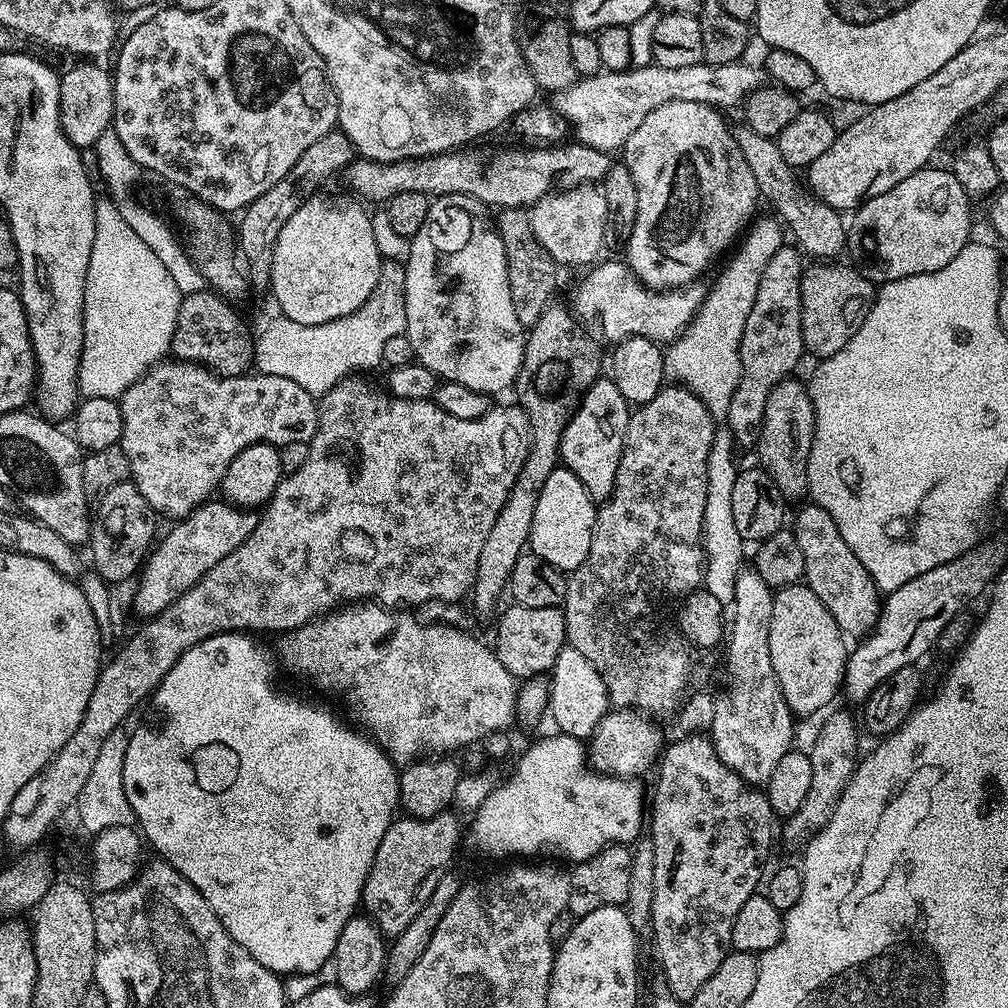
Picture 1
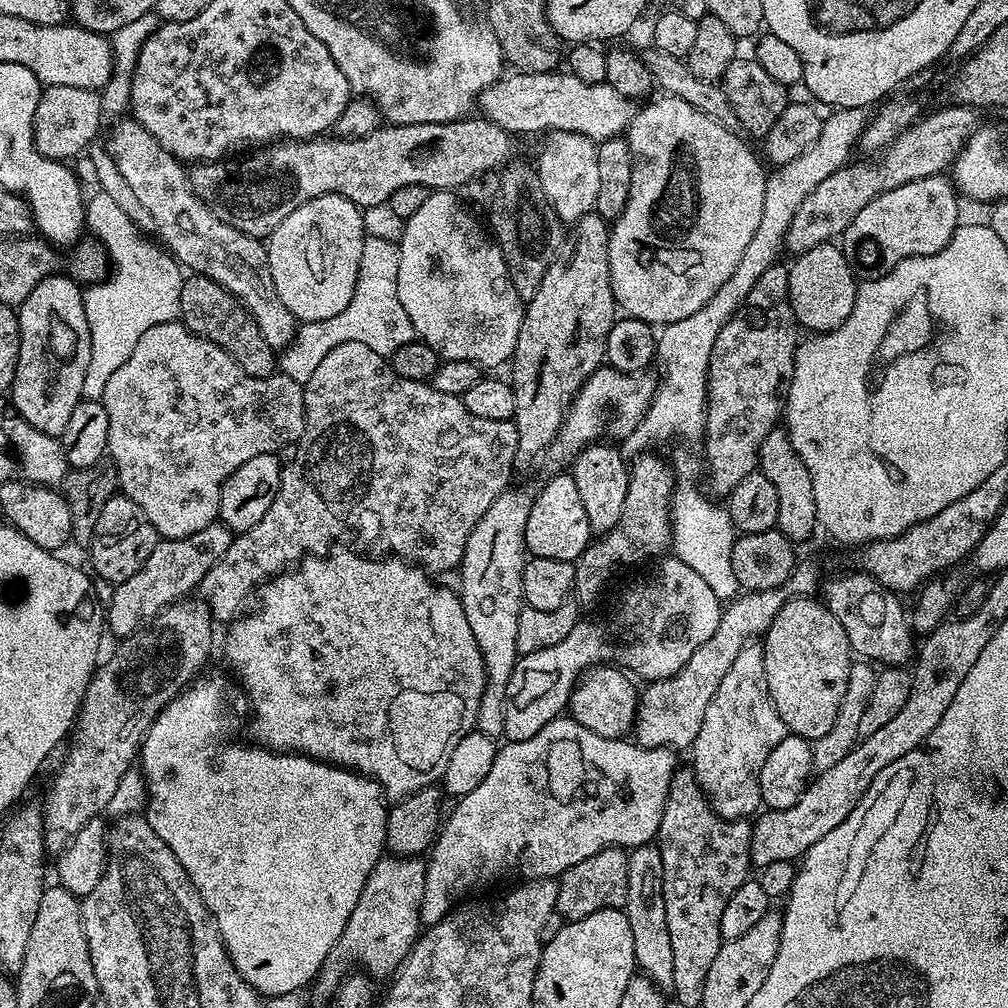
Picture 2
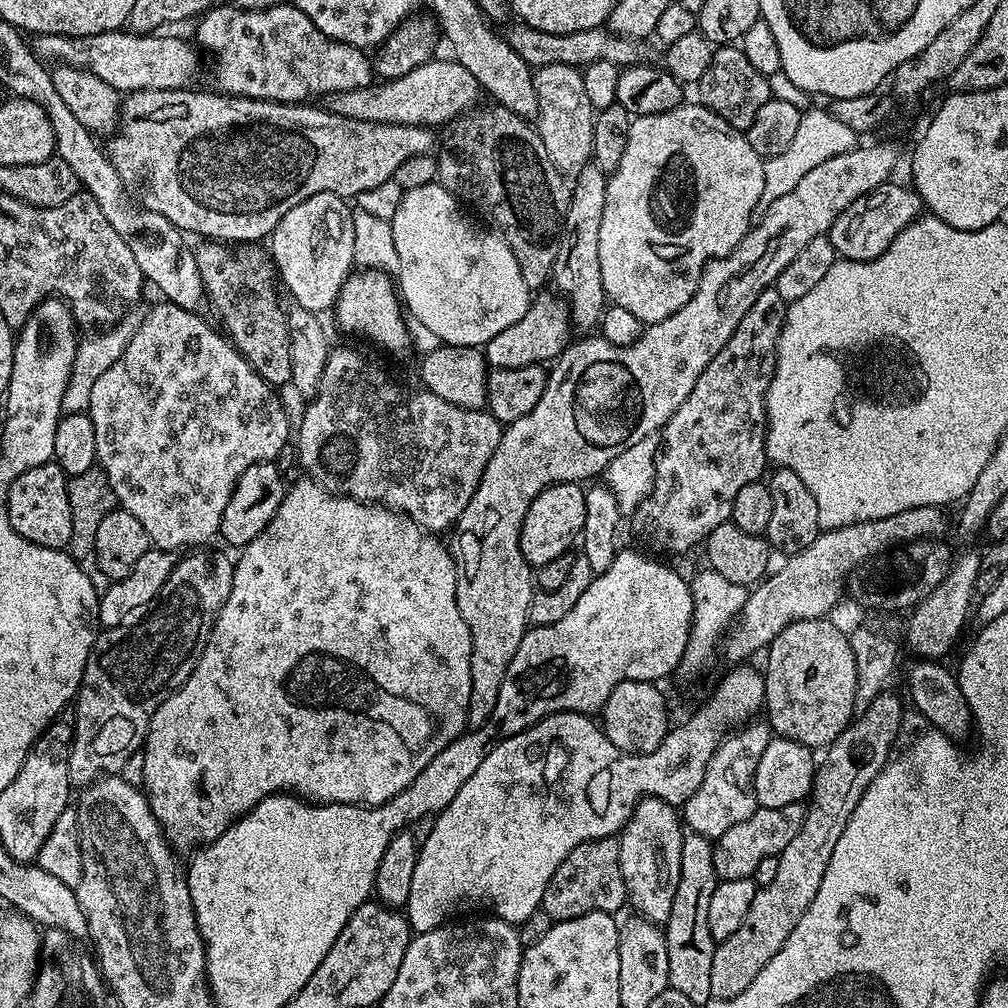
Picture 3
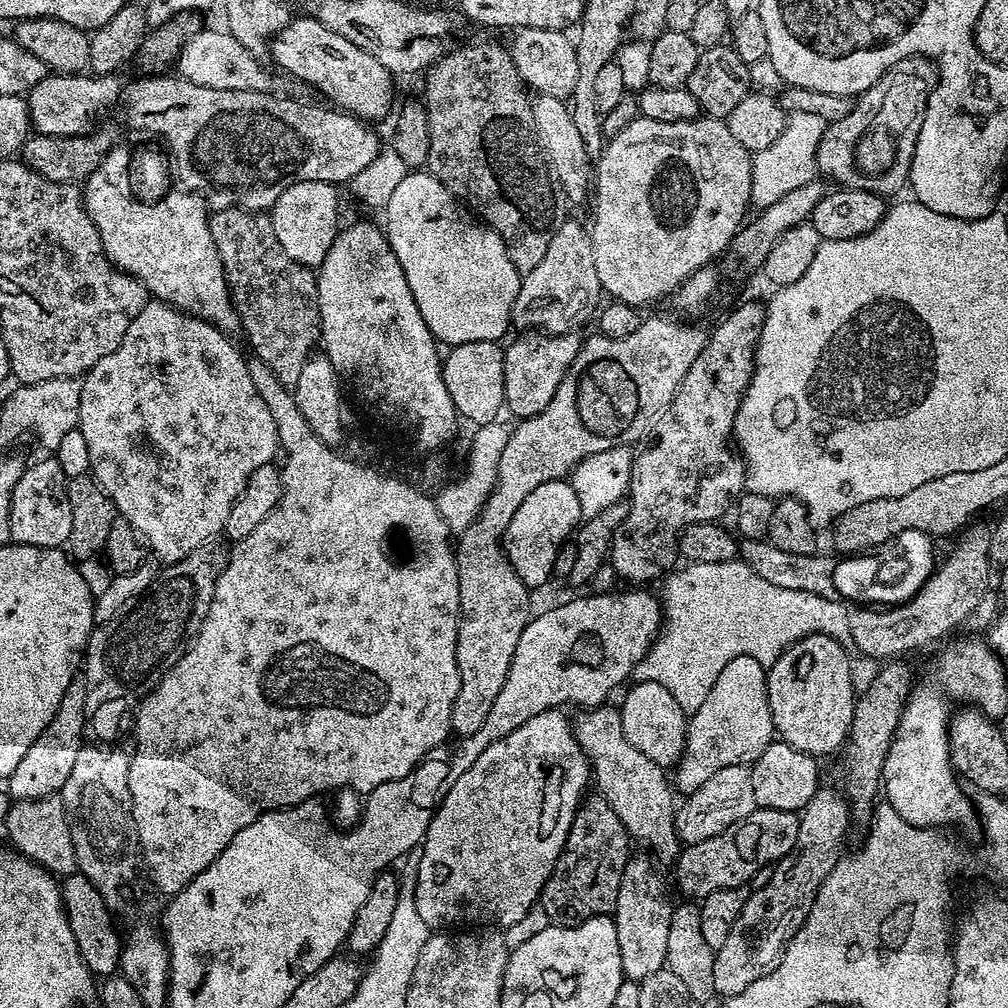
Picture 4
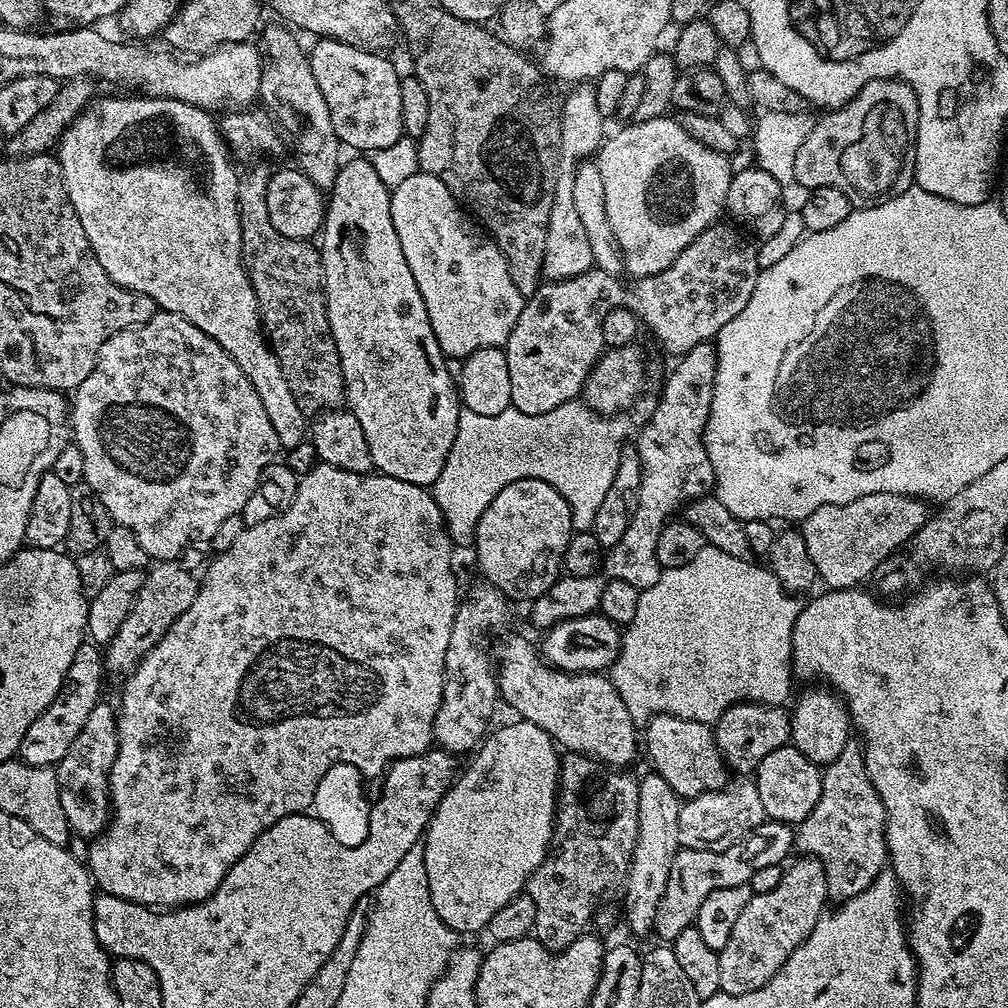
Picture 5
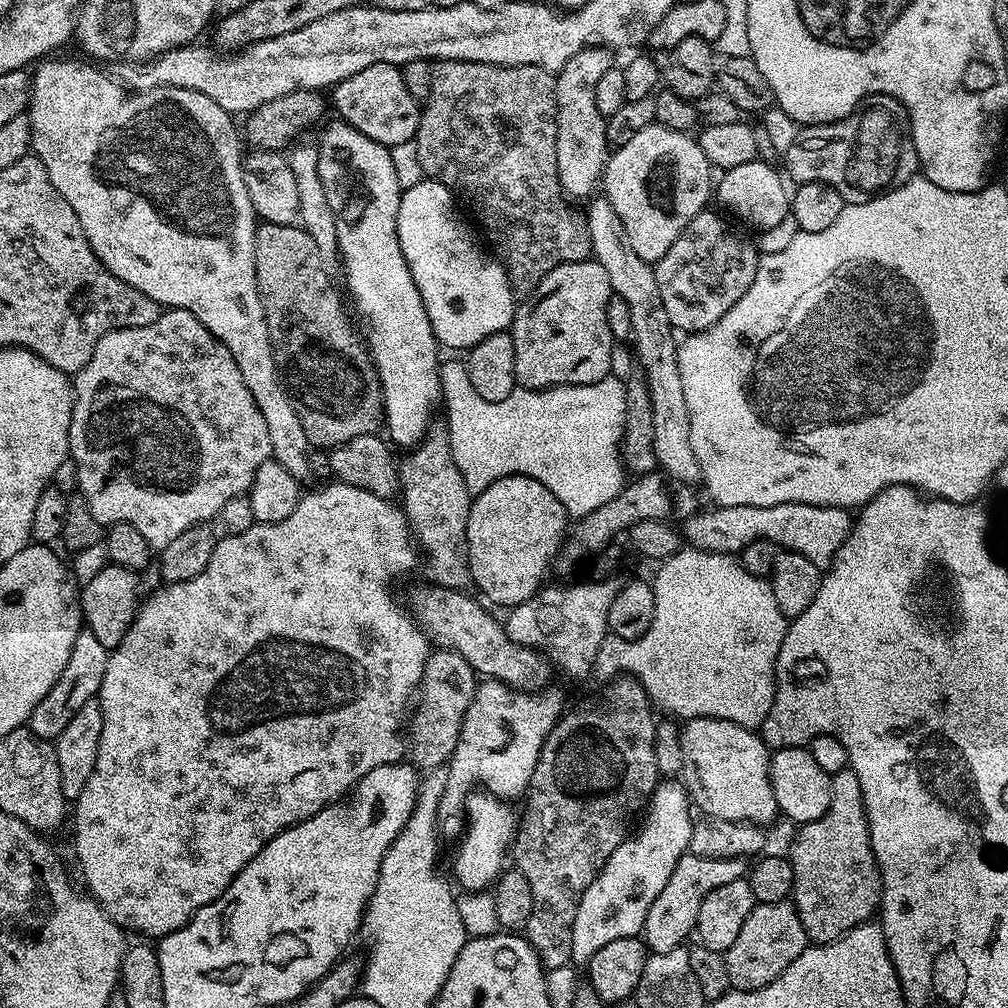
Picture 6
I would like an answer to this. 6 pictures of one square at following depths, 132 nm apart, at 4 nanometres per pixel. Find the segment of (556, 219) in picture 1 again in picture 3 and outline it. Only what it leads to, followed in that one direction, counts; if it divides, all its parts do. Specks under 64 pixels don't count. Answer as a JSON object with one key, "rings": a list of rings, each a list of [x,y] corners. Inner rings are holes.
{"rings":[[[551,64],[535,69],[532,81],[540,103],[538,131],[550,154],[550,162],[559,172],[575,174],[592,159],[594,142],[594,109],[586,98],[586,86],[582,86],[583,71],[562,64]]]}

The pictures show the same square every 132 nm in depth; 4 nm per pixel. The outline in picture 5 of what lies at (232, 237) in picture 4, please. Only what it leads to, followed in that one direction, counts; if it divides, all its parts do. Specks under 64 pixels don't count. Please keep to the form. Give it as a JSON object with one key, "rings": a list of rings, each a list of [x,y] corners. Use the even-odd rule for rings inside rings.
{"rings":[[[253,163],[249,167],[252,169],[238,179],[238,222],[242,230],[244,268],[248,271],[248,280],[256,295],[256,307],[260,322],[264,325],[268,346],[278,358],[282,374],[286,374],[286,382],[294,394],[294,402],[298,402],[298,410],[302,410],[305,417],[315,418],[322,412],[339,409],[346,400],[342,366],[338,362],[338,346],[334,346],[334,334],[330,334],[322,258],[319,247],[313,246],[309,241],[286,238],[286,234],[278,234],[278,230],[274,230],[274,222],[270,222],[270,214],[266,210],[266,186],[270,170],[263,164],[265,163]]]}

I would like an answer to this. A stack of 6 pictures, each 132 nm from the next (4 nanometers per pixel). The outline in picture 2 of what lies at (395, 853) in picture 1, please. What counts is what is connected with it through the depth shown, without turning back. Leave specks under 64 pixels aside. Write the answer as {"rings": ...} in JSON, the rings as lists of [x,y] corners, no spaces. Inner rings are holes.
{"rings":[[[385,854],[370,870],[370,878],[366,878],[366,886],[362,886],[362,894],[358,894],[358,906],[354,906],[354,914],[350,914],[350,922],[346,922],[346,930],[338,938],[338,942],[330,950],[326,962],[316,975],[310,992],[324,1002],[331,1001],[336,995],[338,986],[353,971],[354,966],[359,966],[367,975],[373,978],[379,976],[395,977],[400,971],[400,965],[411,952],[413,944],[416,943],[422,932],[420,922],[420,907],[422,906],[422,894],[426,886],[427,863],[423,859],[414,856],[393,856]]]}

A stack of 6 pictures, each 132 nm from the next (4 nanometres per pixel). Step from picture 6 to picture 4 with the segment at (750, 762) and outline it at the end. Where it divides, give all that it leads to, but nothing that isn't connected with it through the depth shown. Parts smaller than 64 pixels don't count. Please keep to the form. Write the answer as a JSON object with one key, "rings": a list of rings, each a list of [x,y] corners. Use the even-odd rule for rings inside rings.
{"rings":[[[637,679],[636,685],[624,696],[624,701],[618,704],[622,718],[622,730],[626,738],[634,745],[634,750],[642,750],[650,762],[668,770],[679,765],[680,755],[688,742],[689,717],[680,709],[674,694],[666,690],[666,686],[658,686],[658,682]]]}

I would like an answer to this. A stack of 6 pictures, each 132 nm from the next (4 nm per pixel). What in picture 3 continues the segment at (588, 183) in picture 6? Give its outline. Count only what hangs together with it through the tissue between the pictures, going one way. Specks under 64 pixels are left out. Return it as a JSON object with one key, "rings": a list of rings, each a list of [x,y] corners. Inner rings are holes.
{"rings":[[[551,295],[540,296],[537,300],[535,297],[529,303],[526,314],[522,314],[522,318],[514,322],[514,326],[508,326],[506,330],[502,330],[502,334],[490,338],[490,342],[483,345],[482,351],[489,369],[521,368],[531,364],[544,366],[555,361],[568,347],[570,343],[568,331],[573,331],[574,328],[570,309],[559,295]]]}

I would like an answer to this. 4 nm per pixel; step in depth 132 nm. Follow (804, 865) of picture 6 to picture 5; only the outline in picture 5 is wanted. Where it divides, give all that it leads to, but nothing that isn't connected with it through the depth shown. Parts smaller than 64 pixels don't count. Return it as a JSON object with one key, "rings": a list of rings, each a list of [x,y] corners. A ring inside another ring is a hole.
{"rings":[[[849,738],[846,742],[846,750],[842,750],[842,754],[838,754],[838,758],[834,758],[834,762],[823,765],[822,768],[822,794],[818,794],[818,802],[814,802],[814,810],[810,810],[810,814],[806,814],[806,818],[794,828],[794,848],[797,853],[813,856],[818,862],[822,862],[822,870],[826,870],[826,886],[828,887],[828,895],[833,901],[843,902],[854,898],[858,894],[862,894],[862,890],[866,890],[878,878],[880,872],[885,871],[888,859],[888,844],[884,841],[884,834],[888,827],[888,815],[882,806],[882,798],[878,794],[878,790],[874,786],[874,782],[870,778],[870,774],[866,774],[866,758],[864,757],[864,746],[859,739]]]}

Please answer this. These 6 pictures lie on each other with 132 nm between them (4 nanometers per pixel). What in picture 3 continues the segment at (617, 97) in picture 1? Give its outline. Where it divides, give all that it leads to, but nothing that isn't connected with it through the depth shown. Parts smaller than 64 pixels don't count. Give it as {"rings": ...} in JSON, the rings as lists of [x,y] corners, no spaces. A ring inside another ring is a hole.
{"rings":[[[433,58],[415,67],[414,70],[403,75],[402,78],[383,81],[371,84],[354,90],[333,93],[326,102],[329,111],[338,114],[340,117],[356,118],[359,121],[382,122],[383,124],[394,125],[418,125],[420,127],[438,128],[438,125],[445,122],[451,123],[457,116],[473,109],[478,96],[482,94],[479,82],[474,78],[470,70],[458,63],[454,58],[439,60]]]}

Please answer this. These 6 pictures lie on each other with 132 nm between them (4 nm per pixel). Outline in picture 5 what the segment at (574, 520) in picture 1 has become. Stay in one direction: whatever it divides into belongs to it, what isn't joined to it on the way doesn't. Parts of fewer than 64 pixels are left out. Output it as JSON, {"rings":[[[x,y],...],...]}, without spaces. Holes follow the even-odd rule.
{"rings":[[[534,478],[510,482],[510,486],[498,490],[498,498],[494,498],[494,502],[486,506],[486,514],[478,518],[474,553],[476,552],[476,564],[484,575],[481,577],[509,601],[534,601],[542,594],[546,594],[546,590],[550,590],[550,586],[554,586],[554,582],[560,579],[566,542],[570,542],[573,531],[570,506],[566,498],[562,498],[562,494],[554,490],[554,486]]]}

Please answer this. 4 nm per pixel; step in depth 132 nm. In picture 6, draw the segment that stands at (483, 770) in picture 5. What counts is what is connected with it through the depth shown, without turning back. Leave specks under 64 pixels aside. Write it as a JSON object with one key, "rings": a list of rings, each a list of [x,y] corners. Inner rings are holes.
{"rings":[[[477,790],[469,796],[466,805],[466,827],[459,837],[460,849],[457,850],[456,861],[452,864],[452,872],[457,880],[455,883],[460,883],[469,893],[479,893],[495,885],[496,877],[505,867],[504,856],[506,860],[518,827],[518,816],[517,813],[512,813],[512,807],[511,803],[483,790]]]}

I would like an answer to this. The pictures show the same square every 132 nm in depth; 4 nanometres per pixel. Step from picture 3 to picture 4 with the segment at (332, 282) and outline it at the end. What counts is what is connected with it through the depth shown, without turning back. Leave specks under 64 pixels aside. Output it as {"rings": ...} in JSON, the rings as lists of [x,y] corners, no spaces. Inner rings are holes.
{"rings":[[[298,182],[286,190],[270,209],[274,234],[282,242],[285,252],[294,262],[315,269],[326,258],[340,224],[340,196],[337,185],[326,182]]]}

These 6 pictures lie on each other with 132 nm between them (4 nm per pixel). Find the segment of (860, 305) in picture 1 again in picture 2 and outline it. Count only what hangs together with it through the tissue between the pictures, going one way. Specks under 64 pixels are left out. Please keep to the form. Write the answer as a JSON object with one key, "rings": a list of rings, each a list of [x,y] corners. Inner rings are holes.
{"rings":[[[832,242],[814,246],[799,253],[795,259],[793,264],[787,265],[787,302],[796,316],[797,325],[801,329],[809,328],[807,331],[812,334],[833,332],[838,326],[842,326],[842,322],[846,322],[850,310],[854,308],[858,280],[848,264],[848,259]]]}

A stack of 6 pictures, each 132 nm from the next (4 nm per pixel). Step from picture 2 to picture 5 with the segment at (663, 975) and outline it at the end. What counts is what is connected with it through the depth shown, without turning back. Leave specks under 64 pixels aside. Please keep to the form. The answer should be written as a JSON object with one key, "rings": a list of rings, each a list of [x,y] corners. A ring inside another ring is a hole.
{"rings":[[[524,636],[506,637],[505,640],[497,646],[496,652],[494,648],[494,660],[496,663],[496,687],[498,689],[499,699],[503,701],[503,703],[505,700],[505,702],[516,711],[515,715],[519,717],[519,719],[525,720],[526,722],[534,722],[534,726],[542,726],[542,730],[546,730],[546,734],[550,734],[553,741],[555,741],[565,753],[581,752],[584,756],[591,756],[592,759],[599,760],[601,764],[609,766],[628,766],[628,763],[635,758],[636,740],[638,744],[637,721],[630,718],[630,710],[626,710],[626,702],[622,702],[622,694],[618,694],[618,690],[614,690],[611,679],[609,679],[607,675],[598,672],[564,672],[560,668],[554,668],[538,651],[537,645],[535,648]]]}

